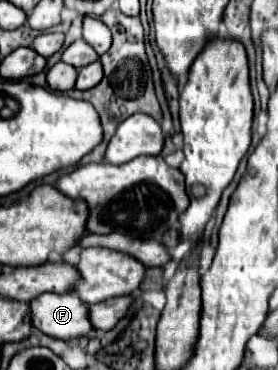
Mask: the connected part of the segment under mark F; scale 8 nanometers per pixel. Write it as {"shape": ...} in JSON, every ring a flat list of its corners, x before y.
{"shape":[[41,294,31,302,31,314,33,314,33,326,53,338,61,340,83,338,95,330,89,320,89,306,79,302,75,294]]}

